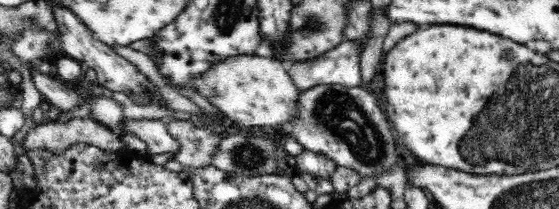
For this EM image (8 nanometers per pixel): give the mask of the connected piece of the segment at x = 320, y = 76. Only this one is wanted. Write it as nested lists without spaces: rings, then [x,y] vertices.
[[[369,35],[363,38],[342,40],[337,47],[332,47],[328,51],[311,57],[307,60],[291,62],[286,65],[286,73],[291,77],[292,83],[298,91],[304,91],[314,87],[315,85],[327,85],[339,83],[344,87],[358,87],[361,85],[361,69],[359,66],[361,53],[366,47]]]

